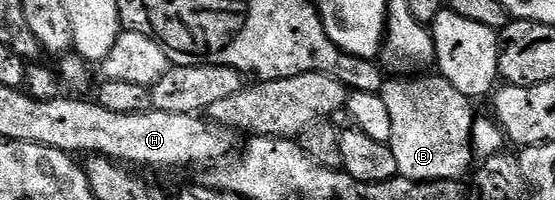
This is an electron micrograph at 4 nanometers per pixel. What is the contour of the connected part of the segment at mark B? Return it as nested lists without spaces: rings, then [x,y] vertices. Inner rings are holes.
[[[440,75],[394,77],[383,82],[381,94],[391,118],[392,135],[388,144],[396,158],[399,176],[423,183],[463,180],[462,177],[472,161],[474,162],[472,138],[476,113],[472,109],[471,98],[462,95],[456,87],[452,87],[452,83],[448,83]]]

